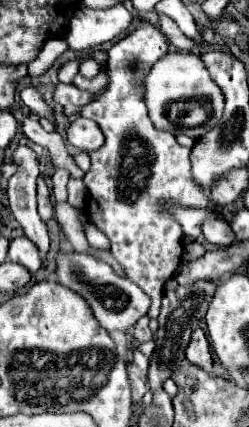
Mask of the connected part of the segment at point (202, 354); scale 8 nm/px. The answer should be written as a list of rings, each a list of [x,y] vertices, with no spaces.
[[[196,329],[192,333],[192,339],[190,339],[190,345],[186,349],[186,359],[188,363],[192,365],[198,365],[200,369],[204,369],[206,373],[212,373],[212,367],[214,367],[214,359],[212,359],[212,351],[210,351],[210,343],[204,335],[202,329]]]

